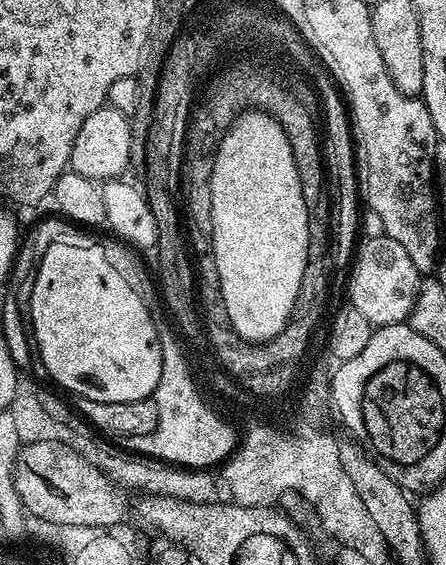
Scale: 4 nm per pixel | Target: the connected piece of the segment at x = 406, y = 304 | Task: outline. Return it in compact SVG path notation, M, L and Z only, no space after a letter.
M383 233L374 238L361 240L361 245L356 255L356 261L350 277L350 297L349 304L358 309L366 319L369 319L374 327L380 328L384 325L396 325L405 322L409 312L413 309L416 302L417 291L420 289L422 275L414 267L410 260L410 255L399 246L394 239Z

